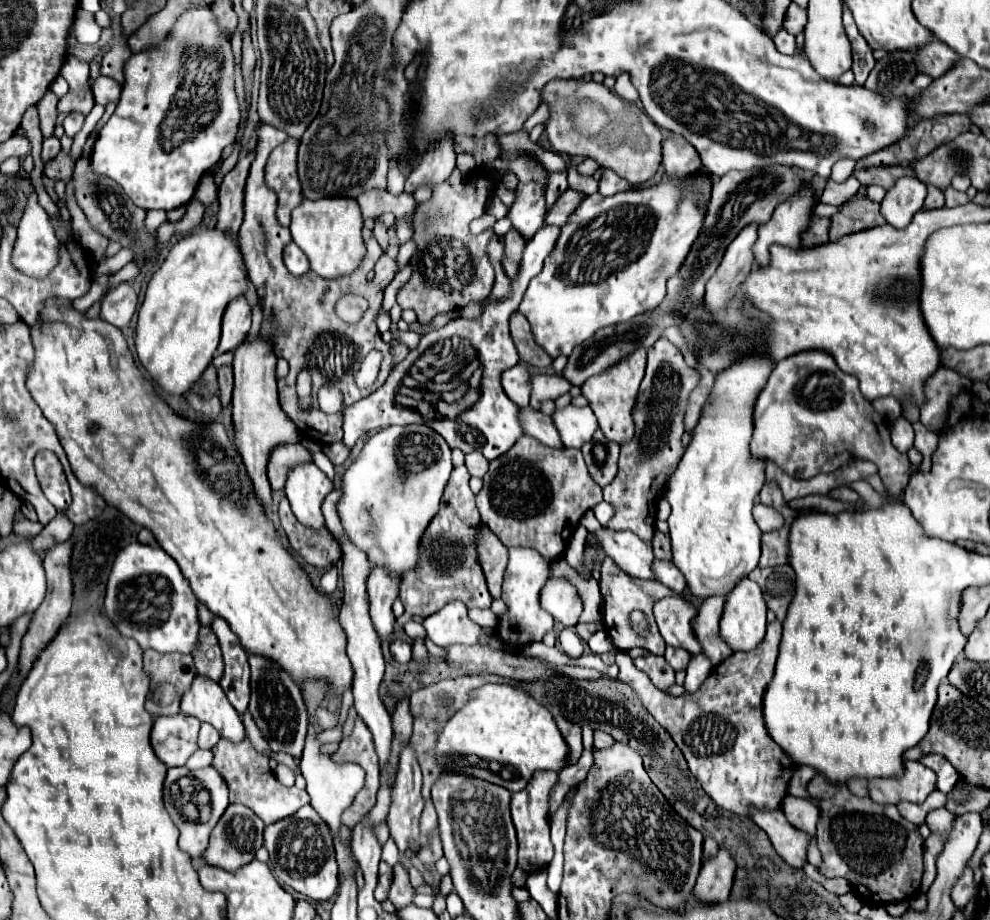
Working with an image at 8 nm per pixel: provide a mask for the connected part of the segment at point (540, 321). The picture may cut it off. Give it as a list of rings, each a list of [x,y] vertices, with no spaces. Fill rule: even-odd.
[[[662,181],[648,189],[620,191],[612,197],[602,197],[594,193],[584,199],[578,211],[562,227],[562,235],[558,237],[554,251],[546,259],[544,269],[530,281],[520,303],[520,311],[530,321],[536,343],[548,355],[570,355],[572,349],[578,343],[586,341],[594,331],[620,321],[628,321],[634,315],[658,307],[658,303],[666,295],[666,281],[684,263],[694,239],[698,237],[698,231],[702,229],[706,209],[696,207],[694,195],[696,191],[684,191],[684,181]],[[576,231],[580,231],[582,235],[578,241],[578,249]]]

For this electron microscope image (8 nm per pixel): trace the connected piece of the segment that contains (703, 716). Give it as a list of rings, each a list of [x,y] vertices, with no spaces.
[[[772,621],[768,623],[768,631],[764,641],[760,643],[758,649],[750,653],[732,653],[728,659],[718,663],[708,679],[702,683],[702,687],[694,693],[684,693],[680,697],[672,697],[658,687],[652,685],[646,673],[638,671],[632,663],[632,659],[624,653],[618,651],[616,655],[616,665],[620,667],[618,677],[626,683],[632,685],[632,689],[638,693],[642,699],[644,707],[650,711],[650,715],[672,735],[674,743],[680,747],[688,761],[688,769],[692,775],[698,779],[702,789],[712,797],[712,801],[734,813],[734,815],[750,815],[750,807],[758,811],[774,811],[780,807],[782,799],[786,797],[788,781],[796,771],[796,765],[784,751],[772,741],[772,737],[766,731],[764,725],[764,715],[762,715],[762,697],[766,691],[766,685],[770,683],[774,675],[774,665],[778,657],[778,645],[780,645],[780,635],[782,635],[782,621]]]

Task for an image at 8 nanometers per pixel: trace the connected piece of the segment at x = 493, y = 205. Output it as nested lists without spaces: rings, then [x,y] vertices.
[[[494,194],[490,197],[487,206],[486,213],[495,216],[497,219],[505,217],[509,212],[509,209],[502,203],[502,201]]]

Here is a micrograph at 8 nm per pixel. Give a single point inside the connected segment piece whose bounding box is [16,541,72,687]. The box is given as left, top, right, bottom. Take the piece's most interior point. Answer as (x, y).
(52, 614)

